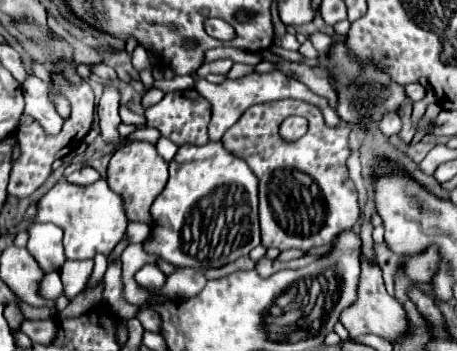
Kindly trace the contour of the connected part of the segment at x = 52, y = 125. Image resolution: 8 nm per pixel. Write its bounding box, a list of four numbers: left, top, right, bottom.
[22,75,64,135]

